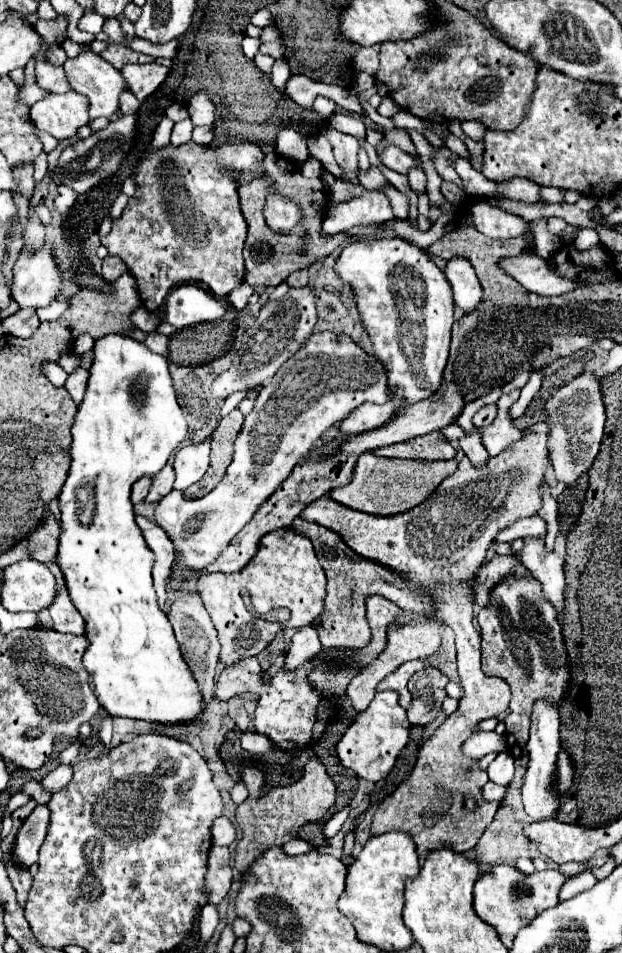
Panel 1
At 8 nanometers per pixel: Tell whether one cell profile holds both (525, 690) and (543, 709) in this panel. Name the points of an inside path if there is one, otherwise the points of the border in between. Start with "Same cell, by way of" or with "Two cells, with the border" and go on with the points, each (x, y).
Two cells, with the border (525, 767), (527, 766), (527, 761), (529, 761), (526, 746), (529, 740), (531, 713), (534, 702), (540, 698), (549, 698), (559, 705)

